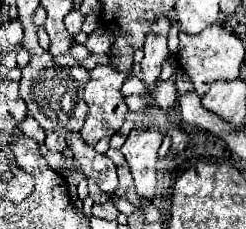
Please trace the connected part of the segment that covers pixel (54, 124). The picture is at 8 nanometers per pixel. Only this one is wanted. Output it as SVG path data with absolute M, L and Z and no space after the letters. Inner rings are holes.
M48 51L30 59L30 63L22 69L20 95L28 105L28 113L44 129L46 147L50 151L62 151L62 147L66 147L66 135L70 131L80 131L86 119L86 103L82 99L82 91L90 75L84 67L60 67L52 59L54 57Z

